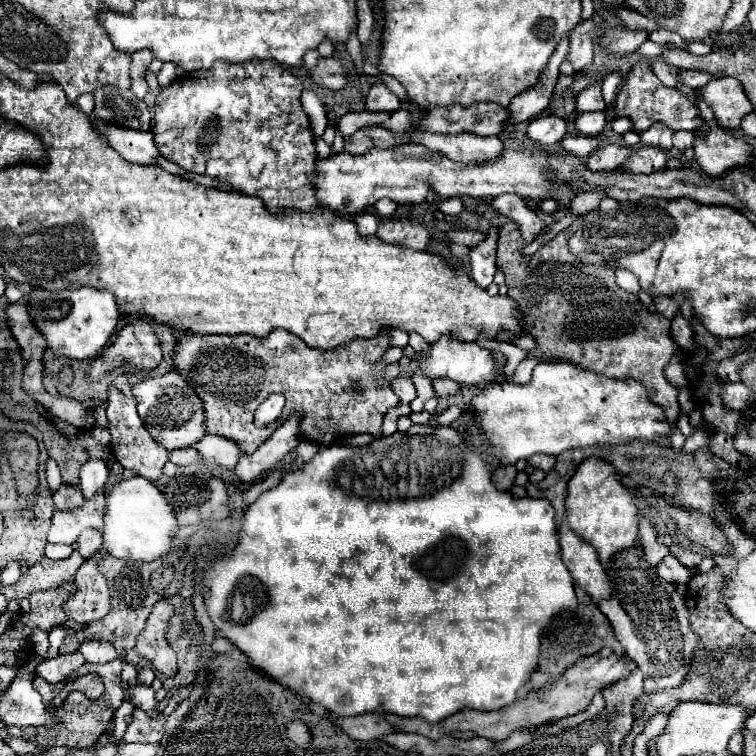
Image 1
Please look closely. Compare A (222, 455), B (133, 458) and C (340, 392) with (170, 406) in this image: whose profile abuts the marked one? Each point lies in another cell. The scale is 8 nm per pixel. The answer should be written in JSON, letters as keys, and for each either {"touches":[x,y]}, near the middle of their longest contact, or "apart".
{"A":{"touches":[198,440]},"B":{"touches":[142,421]},"C":{"touches":[197,395]}}

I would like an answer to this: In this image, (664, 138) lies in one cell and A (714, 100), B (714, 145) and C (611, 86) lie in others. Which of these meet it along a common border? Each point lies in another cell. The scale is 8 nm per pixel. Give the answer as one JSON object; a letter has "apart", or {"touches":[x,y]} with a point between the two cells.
{"A":"apart","B":"apart","C":"apart"}

